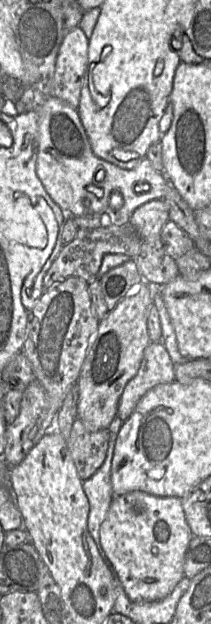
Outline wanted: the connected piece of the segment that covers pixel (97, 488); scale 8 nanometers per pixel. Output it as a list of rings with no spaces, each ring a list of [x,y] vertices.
[[[115,417],[110,427],[108,428],[110,431],[110,439],[109,439],[107,455],[103,464],[89,479],[82,482],[83,491],[89,502],[89,515],[87,519],[87,529],[88,529],[89,534],[94,540],[98,553],[100,554],[100,557],[102,558],[103,562],[106,565],[107,563],[102,556],[105,553],[100,543],[100,526],[107,516],[112,499],[114,497],[114,493],[113,493],[112,485],[111,485],[111,466],[112,466],[112,458],[113,458],[113,456],[111,456],[111,453],[113,451],[118,433],[120,431],[121,421],[122,421],[121,419],[119,419],[118,417]]]

